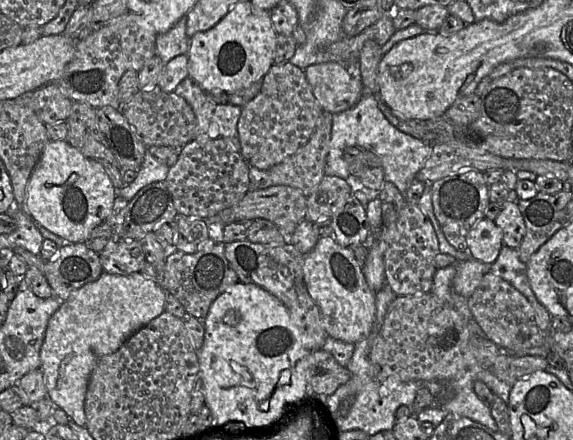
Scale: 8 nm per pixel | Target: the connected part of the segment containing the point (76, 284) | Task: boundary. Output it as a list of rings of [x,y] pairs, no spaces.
[[[84,243],[59,247],[55,257],[46,261],[44,276],[54,297],[66,300],[72,292],[95,281],[103,273],[98,253]]]

